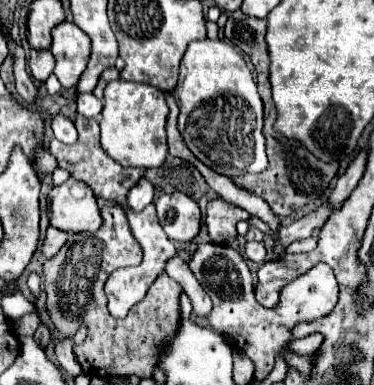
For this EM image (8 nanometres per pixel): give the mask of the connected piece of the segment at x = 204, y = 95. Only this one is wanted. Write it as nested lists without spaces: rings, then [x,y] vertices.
[[[192,41],[180,63],[180,79],[174,91],[180,107],[178,131],[188,149],[210,169],[220,175],[236,177],[242,173],[260,173],[266,169],[266,141],[262,135],[262,99],[258,95],[252,73],[242,55],[224,41]]]

